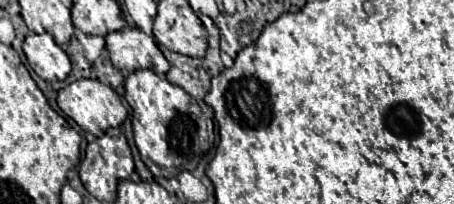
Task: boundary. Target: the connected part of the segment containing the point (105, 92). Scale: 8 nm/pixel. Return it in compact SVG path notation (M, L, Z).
M82 78L82 80L76 80L76 82L68 84L66 88L62 88L58 92L56 100L58 100L60 110L66 116L70 116L82 130L92 132L94 136L102 136L108 128L120 126L128 116L128 110L124 108L124 104L116 96L116 92L110 86L106 86L106 84L102 84L94 78Z

